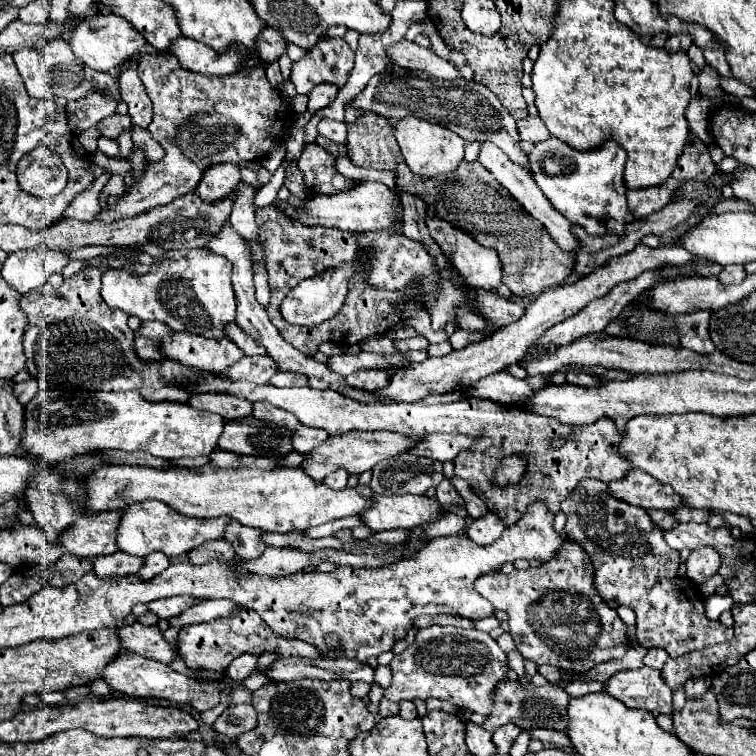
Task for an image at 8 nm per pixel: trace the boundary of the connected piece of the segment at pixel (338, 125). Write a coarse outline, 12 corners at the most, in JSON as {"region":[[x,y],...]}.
{"region":[[322,118],[318,134],[346,142],[346,124]]}

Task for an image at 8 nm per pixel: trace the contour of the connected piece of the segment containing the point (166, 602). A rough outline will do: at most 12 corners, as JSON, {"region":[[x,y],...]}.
{"region":[[170,596],[148,604],[158,618],[172,618],[194,604],[190,596]]}

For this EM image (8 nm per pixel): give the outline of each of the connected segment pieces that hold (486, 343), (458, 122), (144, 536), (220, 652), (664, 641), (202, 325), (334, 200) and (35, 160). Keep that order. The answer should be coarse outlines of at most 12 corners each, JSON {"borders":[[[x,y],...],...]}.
{"borders":[[[680,240],[638,244],[574,284],[540,294],[482,342],[398,370],[376,394],[452,392],[516,364],[544,330],[620,282],[696,256]],[[376,74],[352,100],[490,140],[528,170],[516,120],[486,86]],[[144,500],[124,510],[122,552],[180,556],[220,540],[230,516],[190,518]],[[244,608],[180,628],[180,658],[194,674],[224,674],[246,652],[324,658],[274,634]],[[582,480],[560,508],[600,598],[680,656],[734,636],[646,508]],[[172,250],[102,274],[102,298],[176,332],[226,338],[232,262]],[[382,182],[312,196],[304,210],[306,226],[350,232],[402,228],[402,202]],[[50,148],[18,162],[18,184],[34,196],[66,188],[66,166]]]}

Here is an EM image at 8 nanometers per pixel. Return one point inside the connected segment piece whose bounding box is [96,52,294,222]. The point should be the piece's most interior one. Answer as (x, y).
(240, 120)

